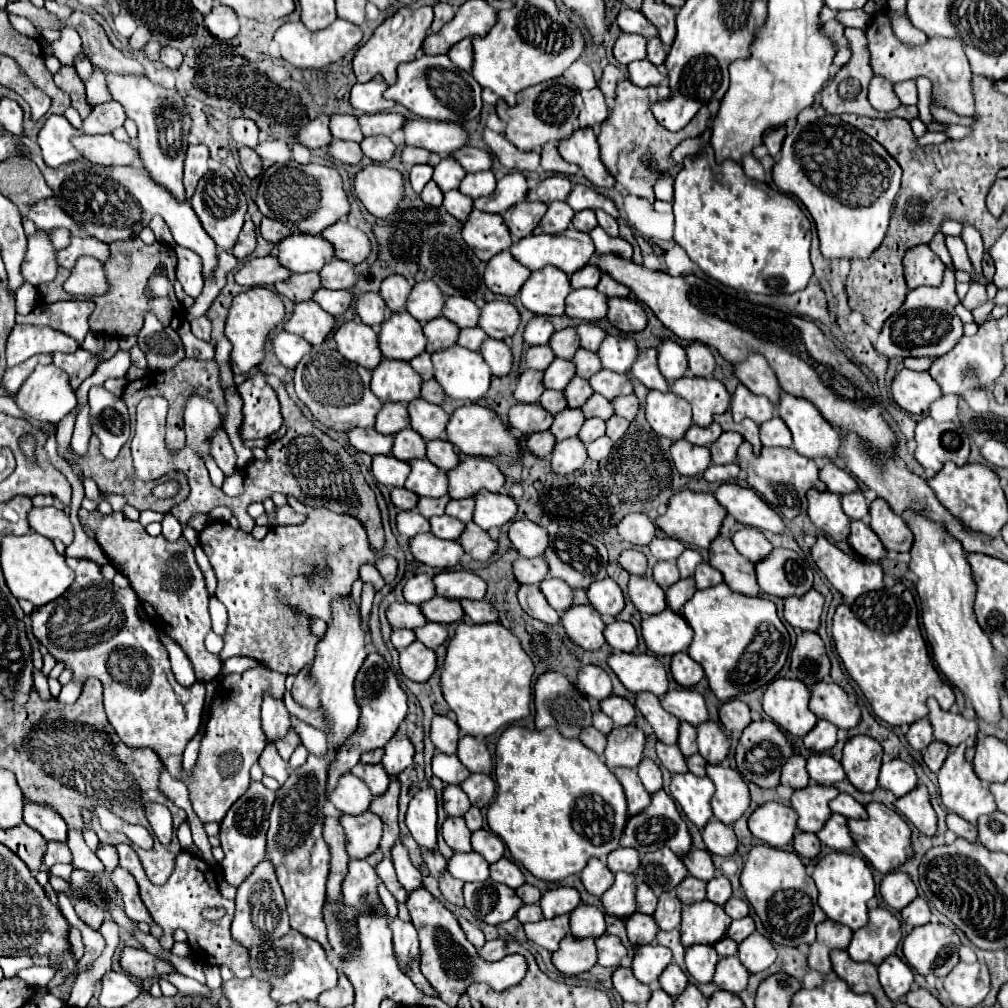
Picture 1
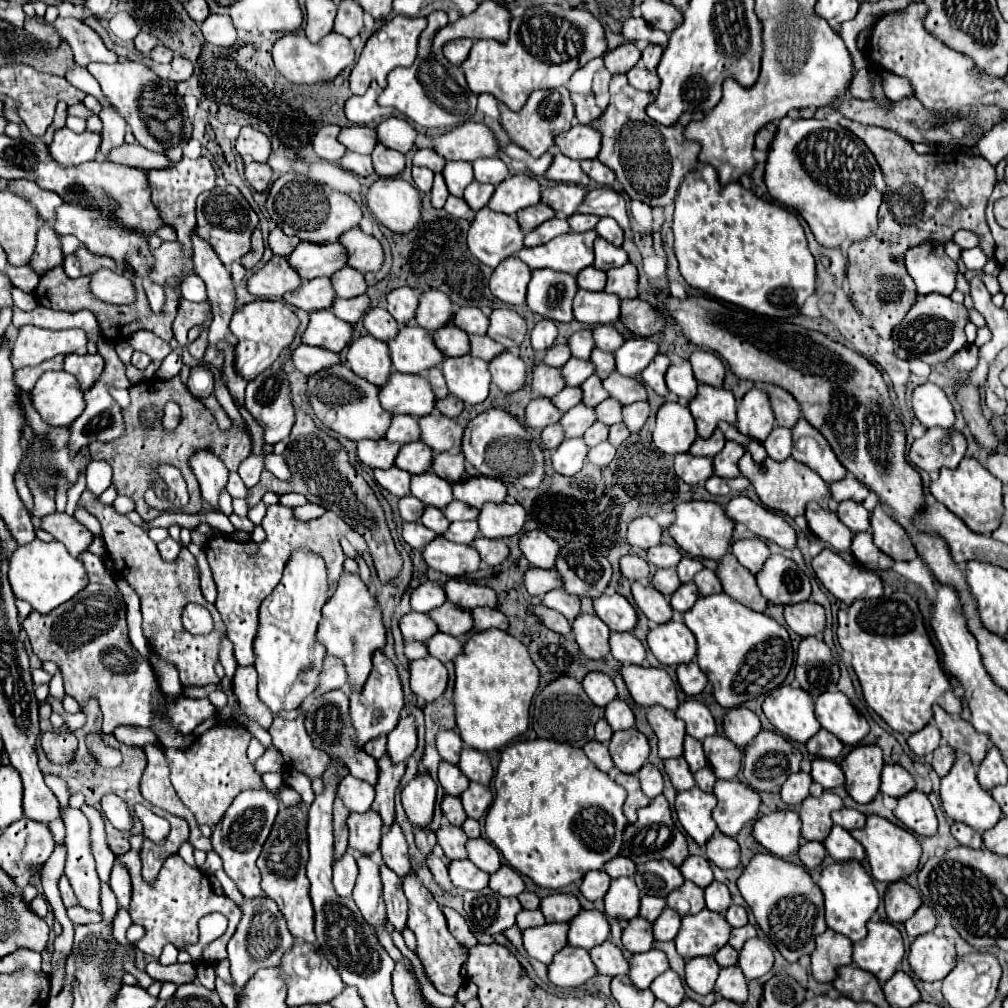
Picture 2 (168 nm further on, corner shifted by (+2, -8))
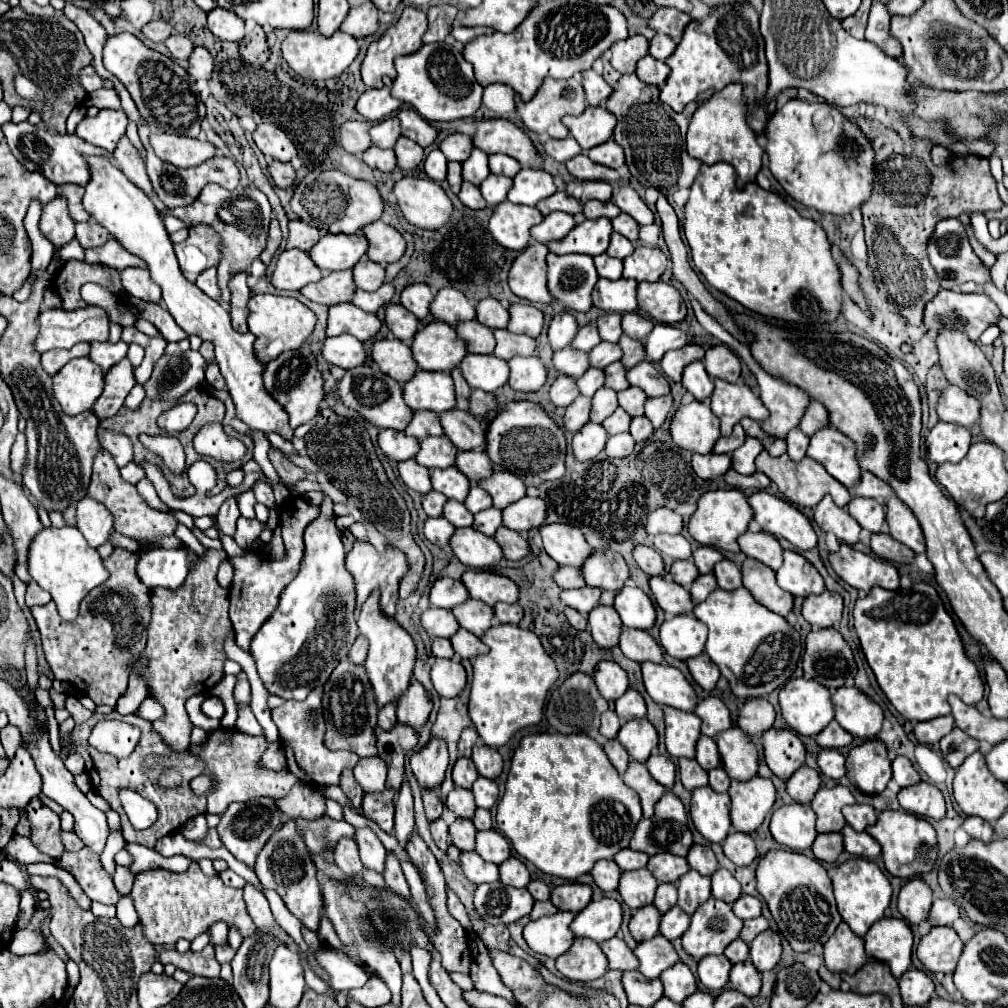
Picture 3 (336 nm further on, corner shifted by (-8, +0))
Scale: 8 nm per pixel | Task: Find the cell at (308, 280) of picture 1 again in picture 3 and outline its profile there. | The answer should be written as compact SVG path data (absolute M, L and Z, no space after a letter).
M340 270L340 272L330 272L322 276L320 282L304 286L300 292L312 302L334 306L334 304L350 302L354 290L356 290L356 284L352 280L352 270Z

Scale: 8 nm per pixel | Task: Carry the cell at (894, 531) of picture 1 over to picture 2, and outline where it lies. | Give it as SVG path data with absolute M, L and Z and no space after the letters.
M882 504L874 508L870 516L870 526L874 544L894 560L914 560L918 556L906 530L882 508Z

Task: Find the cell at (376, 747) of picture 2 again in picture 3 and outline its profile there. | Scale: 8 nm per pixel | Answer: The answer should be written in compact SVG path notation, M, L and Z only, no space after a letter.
M388 704L378 712L378 728L390 730L394 728L394 724L396 724L396 706Z

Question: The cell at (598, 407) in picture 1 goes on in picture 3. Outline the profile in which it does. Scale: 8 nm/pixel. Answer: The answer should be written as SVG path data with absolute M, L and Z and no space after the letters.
M630 386L622 392L618 392L618 404L620 408L624 408L630 416L642 416L644 414L644 402L646 402L646 394L636 388L636 386Z

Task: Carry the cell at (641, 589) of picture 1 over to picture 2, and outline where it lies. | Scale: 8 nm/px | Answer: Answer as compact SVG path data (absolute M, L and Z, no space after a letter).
M634 582L632 584L632 594L634 594L636 606L648 616L648 620L652 620L656 624L672 620L674 610L672 610L670 602L654 586L644 586L640 582Z

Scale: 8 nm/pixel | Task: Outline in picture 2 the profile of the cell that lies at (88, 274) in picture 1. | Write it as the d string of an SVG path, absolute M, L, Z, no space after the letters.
M106 268L92 274L90 290L96 298L110 304L132 304L136 300L136 288L132 280Z

